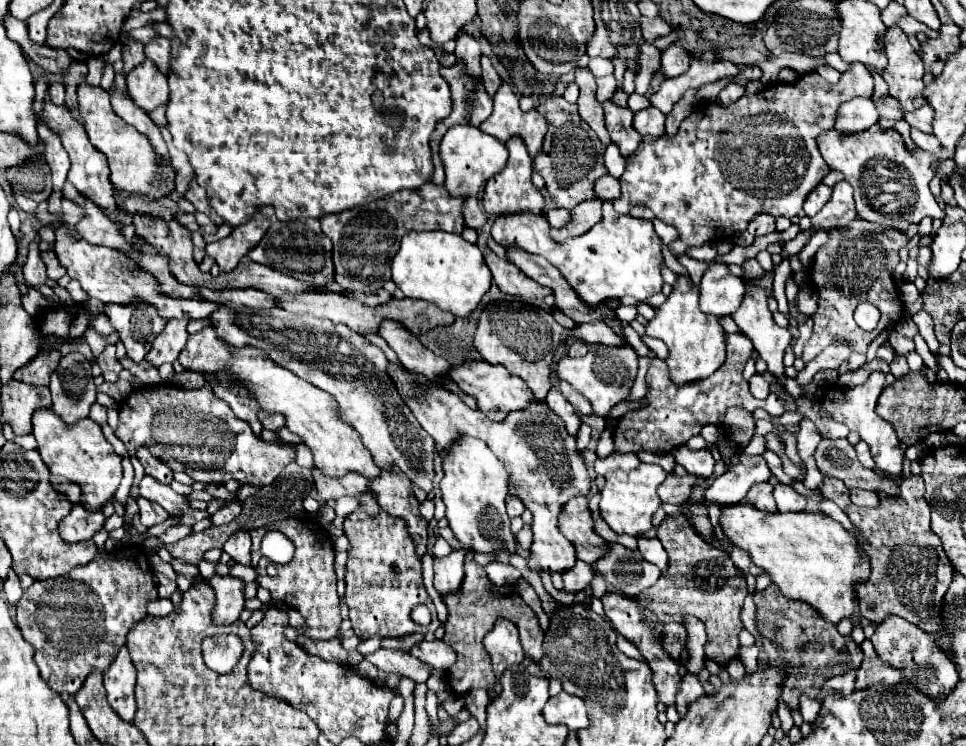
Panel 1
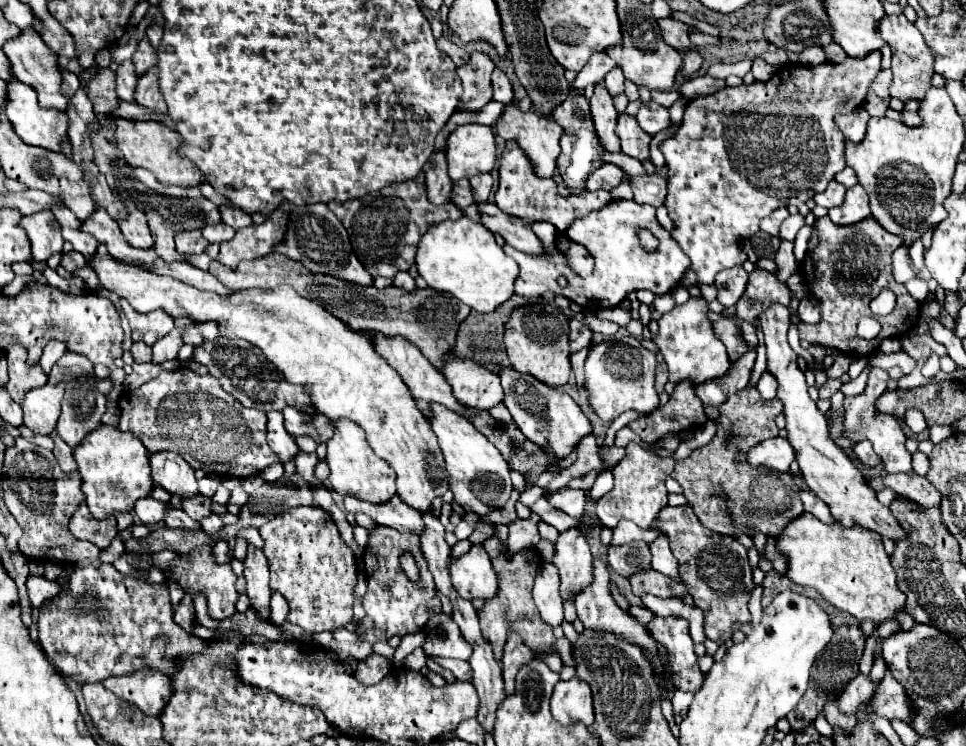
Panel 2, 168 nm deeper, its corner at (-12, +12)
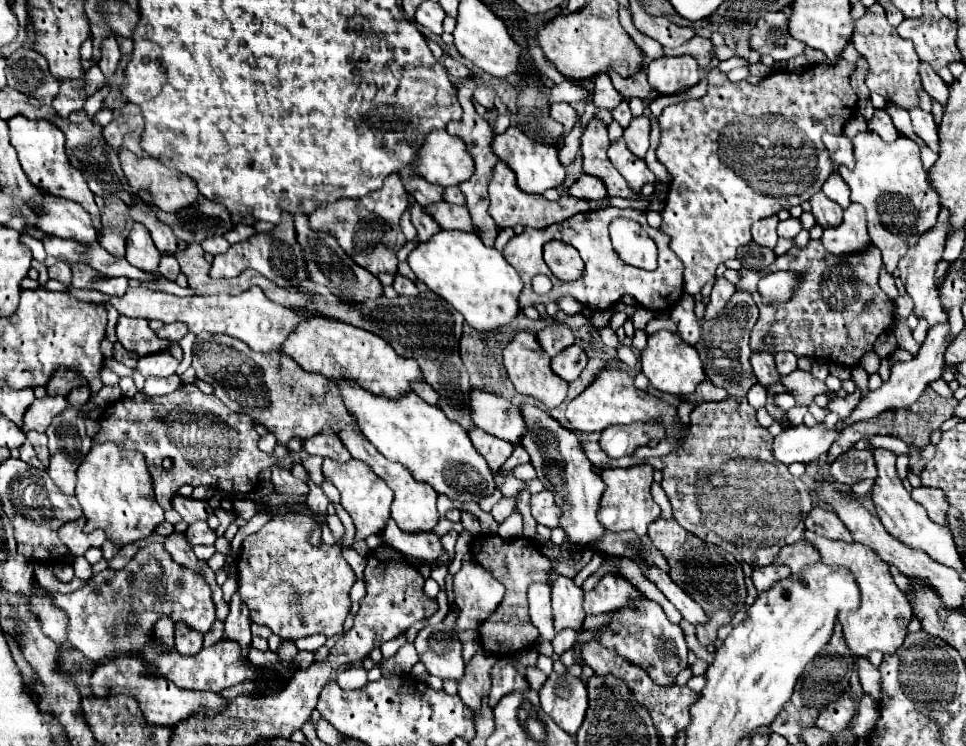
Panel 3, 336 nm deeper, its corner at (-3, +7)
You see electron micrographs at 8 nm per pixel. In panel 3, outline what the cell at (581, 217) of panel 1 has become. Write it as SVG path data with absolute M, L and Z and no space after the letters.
M497 161L497 165L493 167L493 177L489 181L489 215L495 219L499 229L505 227L515 227L515 225L523 225L523 227L533 227L533 229L543 229L549 227L553 223L561 223L577 213L585 213L589 211L589 203L583 199L573 199L571 195L563 195L557 203L549 203L543 195L525 195L521 189L517 189L515 185L515 173L501 161Z

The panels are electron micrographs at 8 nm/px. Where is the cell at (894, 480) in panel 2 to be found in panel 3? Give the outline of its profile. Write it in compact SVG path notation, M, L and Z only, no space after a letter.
M919 487L919 489L913 489L913 499L927 509L929 519L933 523L947 525L949 501L947 501L947 495L941 489L935 489L935 487Z

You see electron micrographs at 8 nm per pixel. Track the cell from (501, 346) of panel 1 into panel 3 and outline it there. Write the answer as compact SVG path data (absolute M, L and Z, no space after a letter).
M521 331L515 335L515 339L505 347L503 351L503 359L505 359L505 369L507 375L515 387L517 393L533 397L537 401L541 401L543 405L547 405L549 409L559 407L565 397L567 397L567 383L563 379L557 379L557 375L551 371L549 367L549 355L545 355L539 347L539 343L535 341L535 335Z

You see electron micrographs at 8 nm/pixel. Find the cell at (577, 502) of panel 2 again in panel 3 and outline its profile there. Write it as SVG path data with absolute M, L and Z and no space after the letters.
M541 491L531 495L529 499L531 503L531 515L537 523L545 525L545 527L557 527L557 507L553 503L553 495L549 495L549 491Z

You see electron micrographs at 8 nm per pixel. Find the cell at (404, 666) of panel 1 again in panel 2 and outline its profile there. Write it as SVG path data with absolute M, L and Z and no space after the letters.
M432 658L432 660L436 664L440 664L442 668L450 670L456 676L456 680L460 680L460 682L470 680L470 664L468 662L462 662L462 660L446 660L446 658Z

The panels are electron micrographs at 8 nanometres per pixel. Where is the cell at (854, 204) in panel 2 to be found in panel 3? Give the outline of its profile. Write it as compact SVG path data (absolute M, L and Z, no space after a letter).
M851 203L849 209L843 213L841 227L829 227L829 231L823 231L821 243L835 257L863 253L871 245L863 207Z

